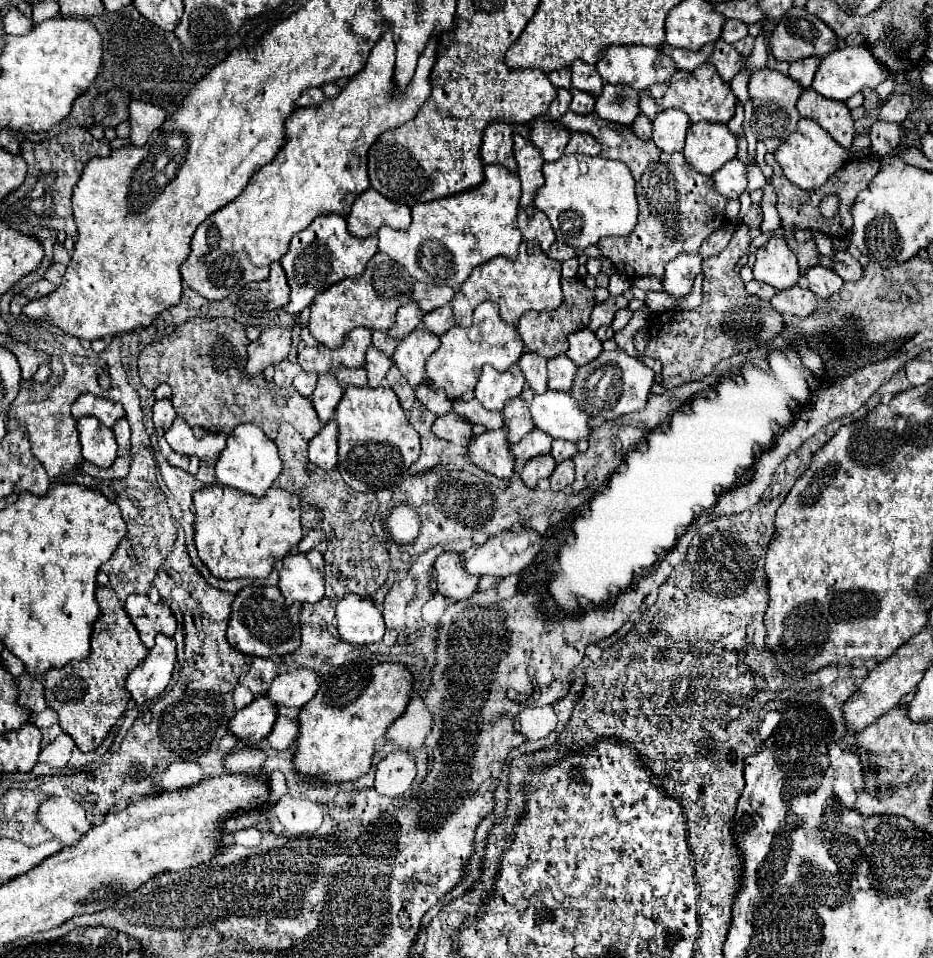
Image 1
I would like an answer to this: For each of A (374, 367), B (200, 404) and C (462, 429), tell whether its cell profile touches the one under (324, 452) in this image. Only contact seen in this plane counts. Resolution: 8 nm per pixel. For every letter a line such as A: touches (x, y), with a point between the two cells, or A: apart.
A: apart
B: touches (315, 434)
C: apart

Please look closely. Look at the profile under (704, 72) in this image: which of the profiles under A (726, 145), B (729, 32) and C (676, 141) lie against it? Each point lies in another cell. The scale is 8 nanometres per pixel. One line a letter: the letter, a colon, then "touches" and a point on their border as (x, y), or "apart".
A: touches (708, 121)
B: apart
C: touches (679, 109)

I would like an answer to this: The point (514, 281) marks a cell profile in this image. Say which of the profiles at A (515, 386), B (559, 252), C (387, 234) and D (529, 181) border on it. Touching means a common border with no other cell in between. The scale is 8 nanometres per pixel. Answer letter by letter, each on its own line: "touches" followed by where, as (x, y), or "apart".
A: apart
B: touches (553, 259)
C: touches (489, 260)
D: apart

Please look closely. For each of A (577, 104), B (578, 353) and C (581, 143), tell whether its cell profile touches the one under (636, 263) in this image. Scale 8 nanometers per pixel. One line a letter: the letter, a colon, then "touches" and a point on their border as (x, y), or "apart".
A: touches (580, 114)
B: apart
C: touches (592, 136)

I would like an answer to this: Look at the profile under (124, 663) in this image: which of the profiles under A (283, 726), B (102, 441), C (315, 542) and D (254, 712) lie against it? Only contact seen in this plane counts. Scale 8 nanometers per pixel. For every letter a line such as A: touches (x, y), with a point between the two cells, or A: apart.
A: apart
B: apart
C: apart
D: apart

